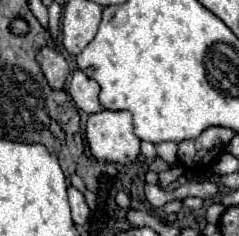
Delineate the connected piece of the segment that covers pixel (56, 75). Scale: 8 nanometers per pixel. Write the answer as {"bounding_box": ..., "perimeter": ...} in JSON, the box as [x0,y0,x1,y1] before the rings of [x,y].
{"bounding_box":[37,47,69,89],"perimeter":[[[41,47],[41,51],[37,53],[37,63],[47,79],[47,83],[51,85],[51,89],[63,89],[65,79],[69,75],[69,65],[63,59],[61,53],[57,53],[53,47]]]}

